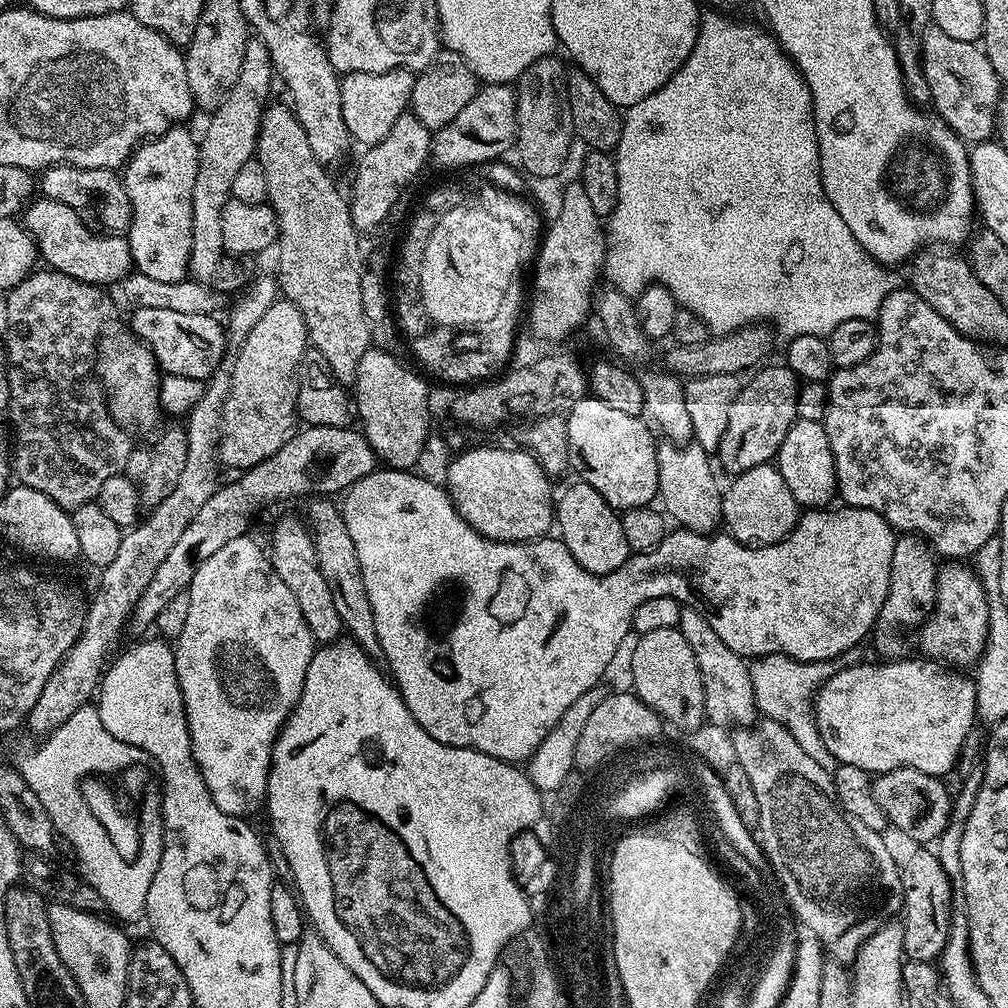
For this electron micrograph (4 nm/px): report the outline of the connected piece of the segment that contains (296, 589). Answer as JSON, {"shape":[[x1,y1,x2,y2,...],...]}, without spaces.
{"shape":[[284,516,273,526,270,559,278,578,282,578,286,586,290,586,290,594,294,594,298,610,302,610,302,618,306,618,306,626,310,628,310,634,316,639,317,645,323,646,341,639,342,625,338,610,334,607,330,586,326,586,326,578,322,578,312,533,308,531,307,523,301,517,299,520,296,516]]}

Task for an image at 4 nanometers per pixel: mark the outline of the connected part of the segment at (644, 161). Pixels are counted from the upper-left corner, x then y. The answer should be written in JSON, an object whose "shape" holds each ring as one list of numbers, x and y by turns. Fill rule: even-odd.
{"shape":[[728,14,708,15,705,15,700,21,696,45,694,46,694,50,690,50,690,54,686,58,686,62,683,66,681,66,657,92,650,94,650,98,642,98,642,102,630,106,623,113,622,123,620,125,620,140,614,149,616,173,618,174,618,202,614,206,612,215,607,217,606,220,606,247,604,249,603,271,606,273,606,276,612,279,609,280,611,287,617,288,619,292,624,293,624,295,629,298,635,298,639,296,649,284,661,284,662,286,666,286,666,290,670,290,670,294,676,299,677,305,685,312,698,314,698,318,702,318,702,322,706,322,709,333,712,334,739,332,742,328,756,326,764,322,760,320,769,320,769,322,784,335,784,338,801,336,802,334,814,334,815,336,827,338,842,322,879,316,882,302,894,289,901,287,902,280,900,280,899,274,896,273,899,271,876,263,867,252,862,250,862,246,858,246,854,234,850,234,850,226,846,226,846,222,842,222,842,218,838,215,838,210,834,210,830,198,826,198,826,190,822,186,822,178,820,177,820,155,818,154,818,142,816,141,816,123,812,117,812,95,808,89,807,82,804,81,804,77,801,76,800,71,796,69,796,65,792,63,788,53,780,47,779,40,772,35,771,31,765,30,763,27,761,27,762,29,751,28,748,24,739,24,738,21,731,20,731,18,728,17,731,15]]}

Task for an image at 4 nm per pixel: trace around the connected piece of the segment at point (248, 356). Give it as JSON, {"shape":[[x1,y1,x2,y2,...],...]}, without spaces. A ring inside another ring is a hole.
{"shape":[[277,298,235,349,236,361,230,364,230,394,226,394,220,414,218,460,223,467,252,468,278,454,294,438,298,431,298,362,309,346,302,310,294,302]]}

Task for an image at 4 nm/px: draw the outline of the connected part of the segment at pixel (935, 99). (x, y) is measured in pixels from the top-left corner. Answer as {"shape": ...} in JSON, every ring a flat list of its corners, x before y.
{"shape":[[929,26,922,38,920,59,924,62,924,77,935,115,949,124,956,131,956,135,969,145,991,141,996,131,996,107,1002,99,1002,93,1000,93,1002,85,1000,76,994,70,983,47,979,43,958,42,958,38,950,38,950,34,945,34,941,28]]}

